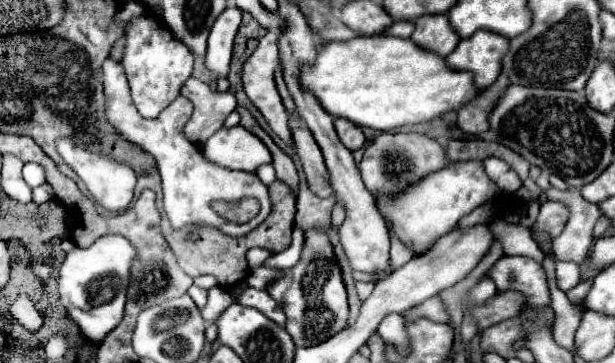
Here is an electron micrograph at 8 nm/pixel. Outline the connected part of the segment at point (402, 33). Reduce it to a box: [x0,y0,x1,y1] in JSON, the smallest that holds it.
[377,21,413,39]

